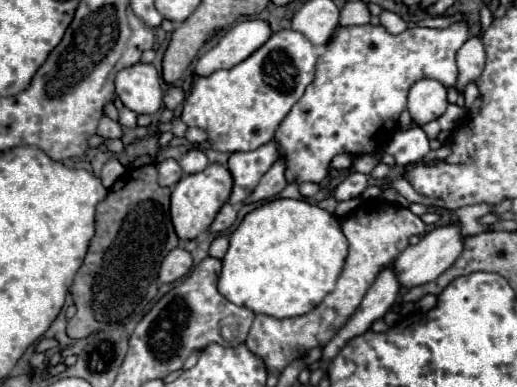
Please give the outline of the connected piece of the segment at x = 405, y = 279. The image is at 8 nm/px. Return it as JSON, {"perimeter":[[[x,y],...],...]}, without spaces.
{"perimeter":[[[449,223],[449,225],[435,227],[425,237],[421,237],[421,241],[417,245],[409,245],[395,259],[393,267],[397,271],[399,283],[403,287],[415,287],[415,285],[423,285],[423,283],[429,283],[429,281],[437,279],[463,253],[463,243],[465,243],[465,237],[461,233],[461,223]]]}

